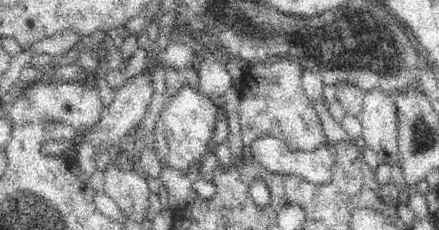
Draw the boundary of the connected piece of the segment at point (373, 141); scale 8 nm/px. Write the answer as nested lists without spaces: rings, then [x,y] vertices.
[[[380,89],[365,91],[363,109],[358,117],[362,124],[362,135],[366,148],[376,152],[380,164],[397,166],[398,164],[398,122],[394,101]]]

